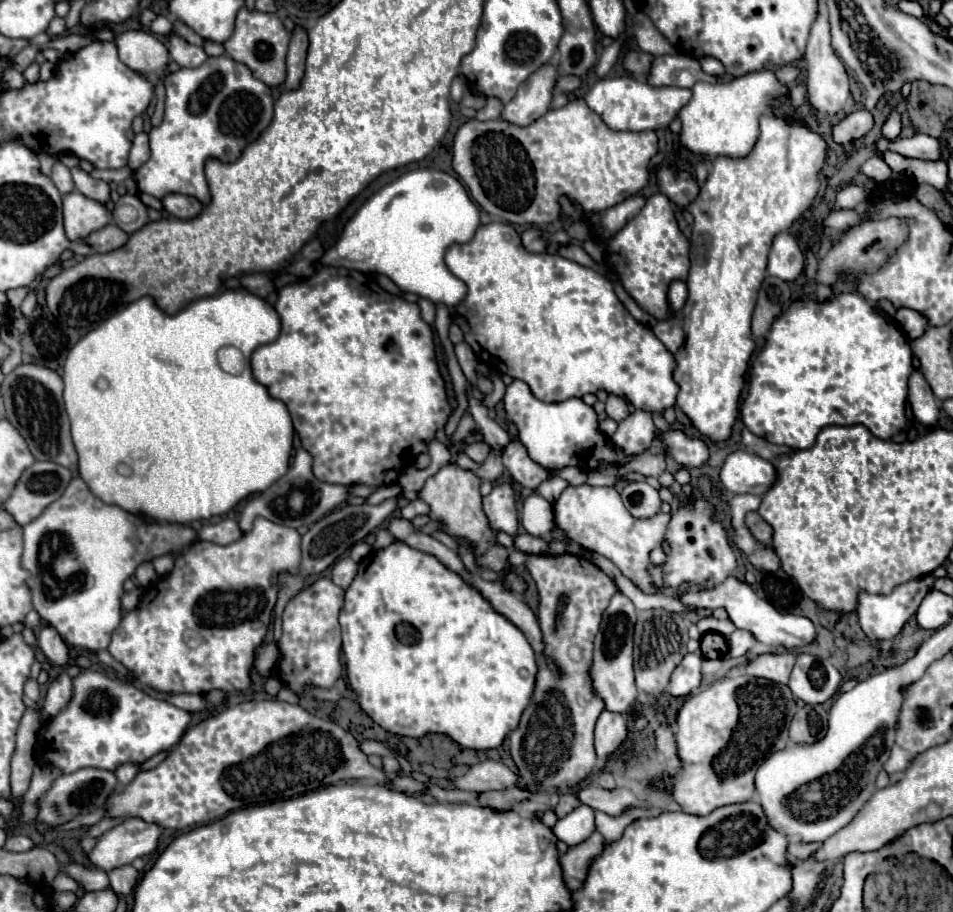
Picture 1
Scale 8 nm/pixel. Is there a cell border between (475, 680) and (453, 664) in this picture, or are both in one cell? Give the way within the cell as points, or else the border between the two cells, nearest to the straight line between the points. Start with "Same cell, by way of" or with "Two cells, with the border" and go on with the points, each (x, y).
Same cell, by way of (464, 671)

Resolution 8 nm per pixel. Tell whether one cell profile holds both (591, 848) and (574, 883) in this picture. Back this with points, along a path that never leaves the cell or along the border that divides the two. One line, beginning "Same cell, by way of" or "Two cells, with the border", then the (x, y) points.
Same cell, by way of (567, 878)

